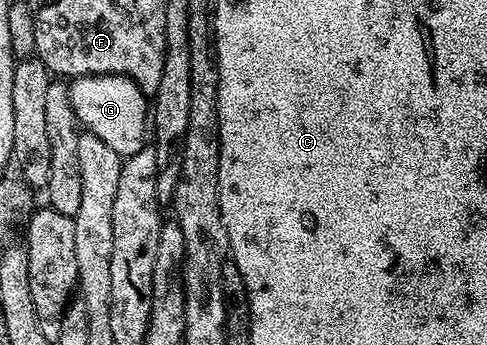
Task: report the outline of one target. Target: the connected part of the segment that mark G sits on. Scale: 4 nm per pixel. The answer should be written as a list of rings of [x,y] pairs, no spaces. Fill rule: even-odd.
[[[77,76],[68,84],[68,101],[72,104],[77,121],[85,124],[83,127],[87,131],[102,138],[120,157],[133,156],[145,148],[144,135],[150,132],[150,100],[144,89],[128,76]]]

